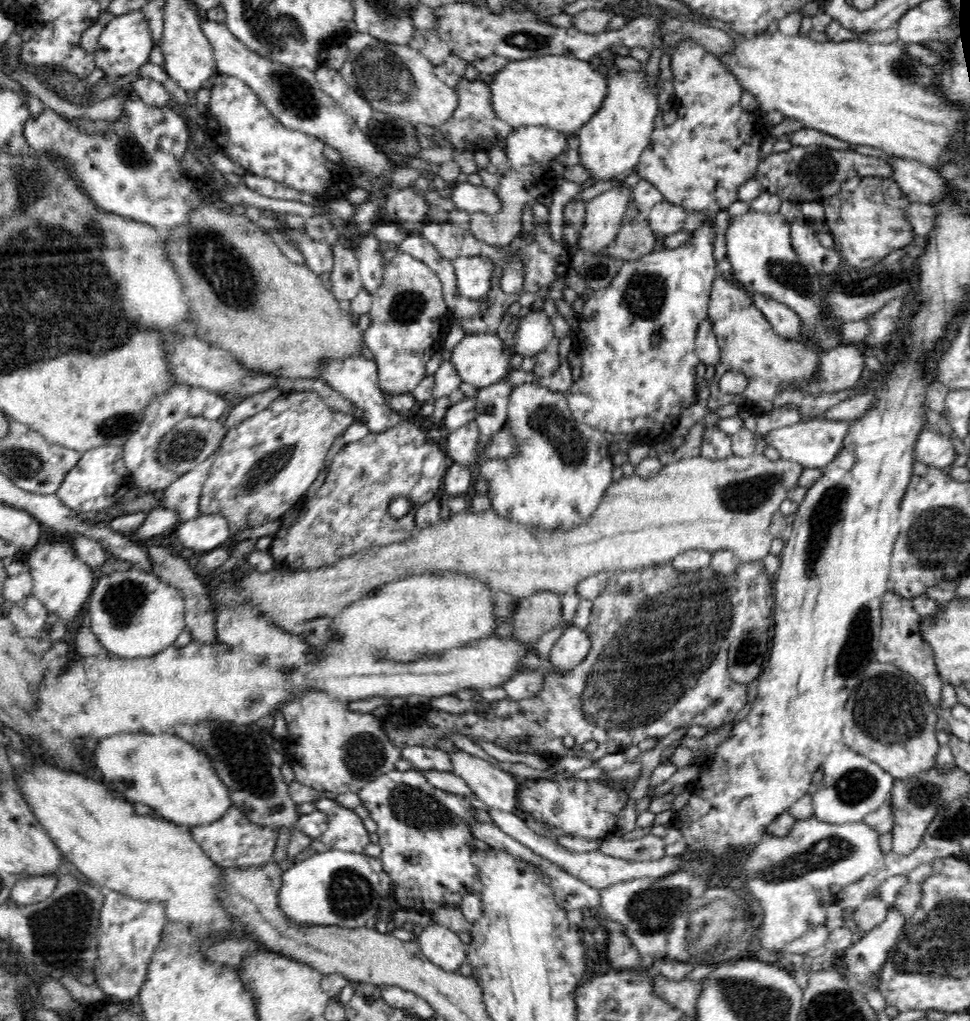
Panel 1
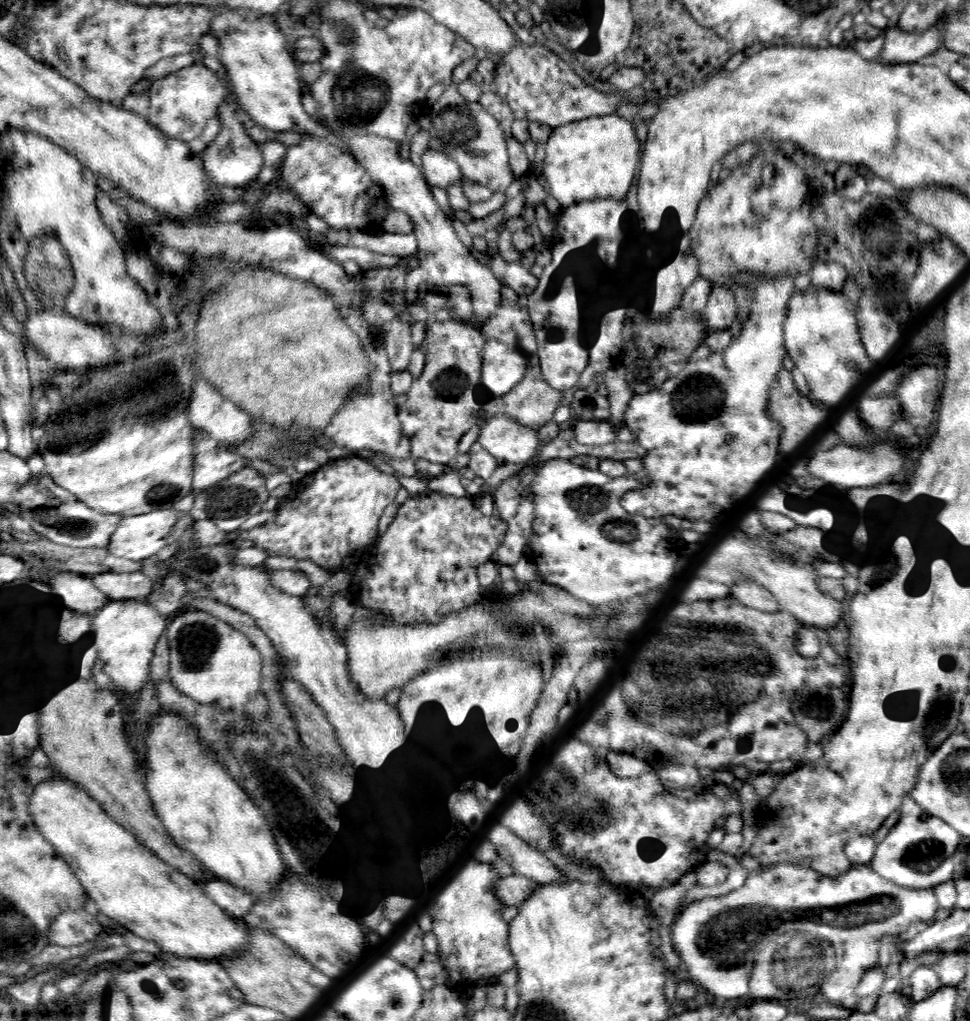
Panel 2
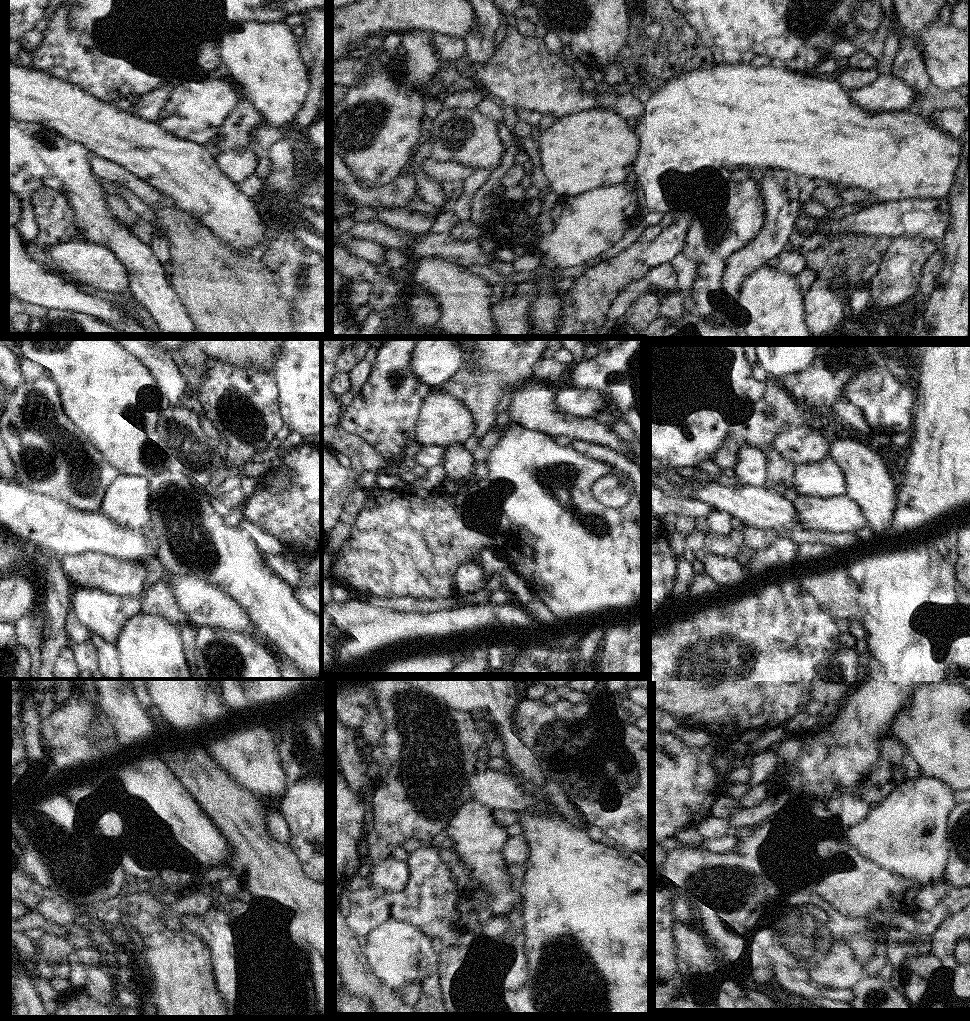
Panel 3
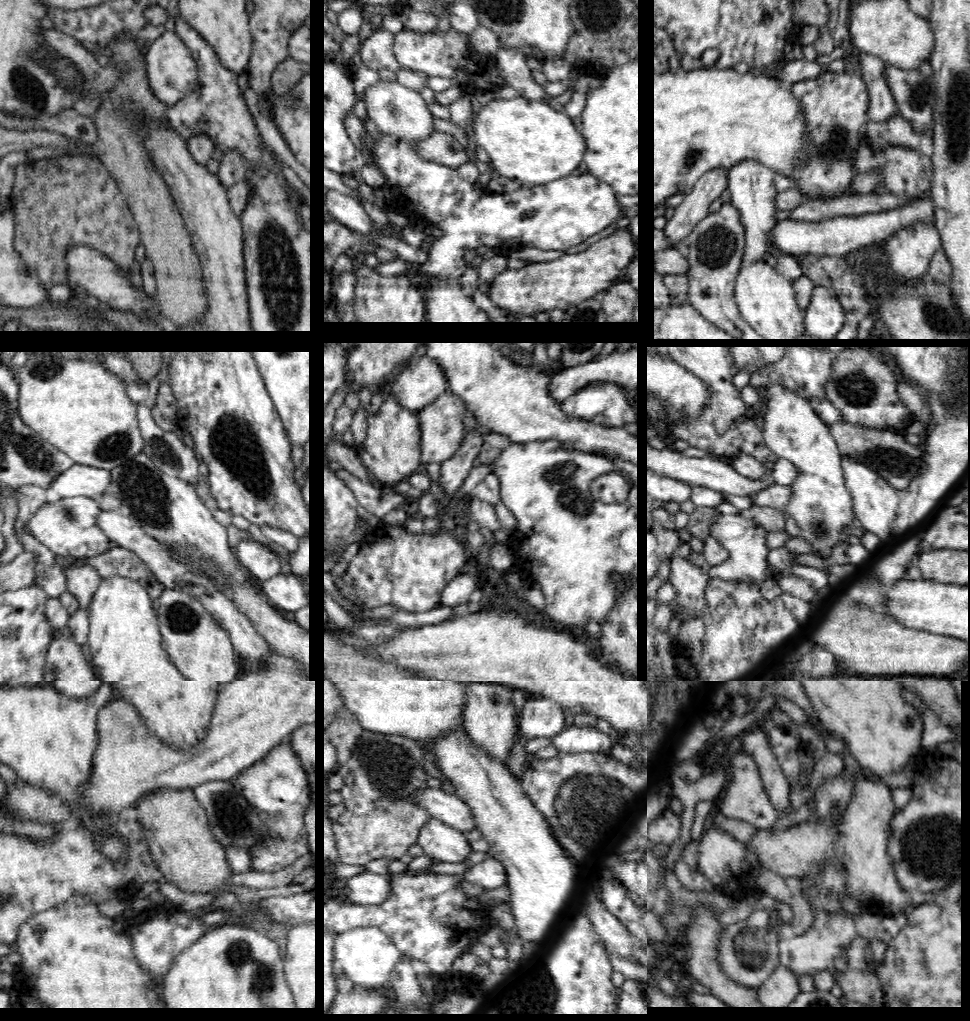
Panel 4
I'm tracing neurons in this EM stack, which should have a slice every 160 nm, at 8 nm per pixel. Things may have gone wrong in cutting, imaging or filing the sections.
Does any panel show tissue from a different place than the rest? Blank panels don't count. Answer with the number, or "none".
none

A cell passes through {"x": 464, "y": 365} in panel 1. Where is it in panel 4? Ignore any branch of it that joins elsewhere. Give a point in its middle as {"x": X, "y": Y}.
{"x": 443, "y": 421}

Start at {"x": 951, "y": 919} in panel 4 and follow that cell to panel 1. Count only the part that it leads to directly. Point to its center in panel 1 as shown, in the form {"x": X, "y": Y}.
{"x": 942, "y": 958}

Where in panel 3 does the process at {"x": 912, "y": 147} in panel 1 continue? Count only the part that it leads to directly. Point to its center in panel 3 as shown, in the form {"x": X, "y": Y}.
{"x": 700, "y": 124}

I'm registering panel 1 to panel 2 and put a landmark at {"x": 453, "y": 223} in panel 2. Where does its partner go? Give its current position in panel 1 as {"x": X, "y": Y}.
{"x": 380, "y": 151}

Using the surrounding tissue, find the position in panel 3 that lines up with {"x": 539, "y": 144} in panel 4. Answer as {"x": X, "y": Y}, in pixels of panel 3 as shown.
{"x": 584, "y": 147}

